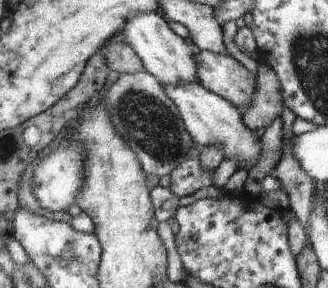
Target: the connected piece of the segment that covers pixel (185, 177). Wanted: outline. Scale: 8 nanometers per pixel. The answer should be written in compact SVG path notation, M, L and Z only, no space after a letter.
M195 143L190 147L188 159L180 161L180 165L171 173L172 183L170 183L169 190L179 198L192 195L198 189L214 183L215 171L204 171L198 159L199 152L200 147Z

